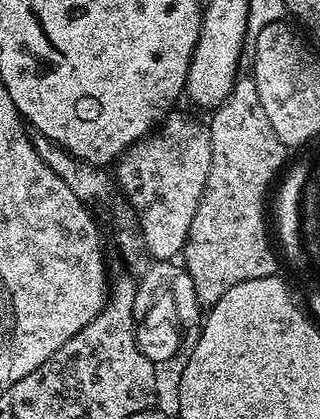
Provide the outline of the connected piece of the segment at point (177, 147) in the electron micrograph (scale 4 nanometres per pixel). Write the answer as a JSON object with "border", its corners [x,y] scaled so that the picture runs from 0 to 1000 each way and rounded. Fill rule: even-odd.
{"border":[[[553,272],[519,274],[488,310],[413,341],[359,389],[366,446],[381,456],[369,458],[425,504],[453,597],[481,621],[538,621],[575,601],[597,527],[609,527],[609,499],[622,499],[622,480],[647,442],[647,413],[659,413],[659,317],[650,301],[591,274]]]}

